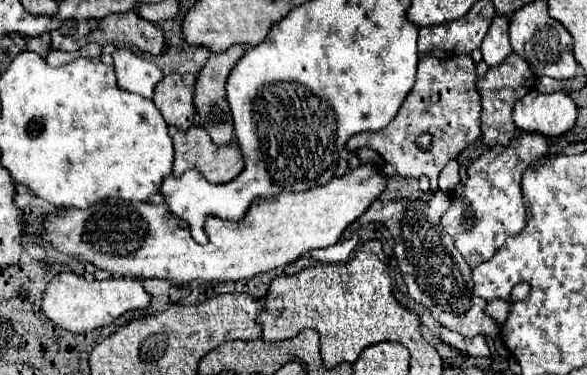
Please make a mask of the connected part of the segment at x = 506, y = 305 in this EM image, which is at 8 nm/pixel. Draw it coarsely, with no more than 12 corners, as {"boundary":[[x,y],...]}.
{"boundary":[[510,300],[488,302],[486,312],[502,326],[510,314]]}

